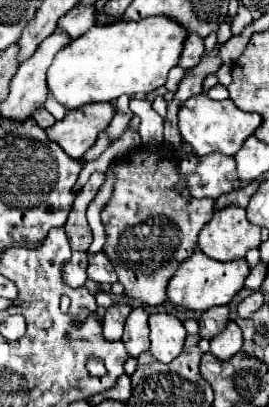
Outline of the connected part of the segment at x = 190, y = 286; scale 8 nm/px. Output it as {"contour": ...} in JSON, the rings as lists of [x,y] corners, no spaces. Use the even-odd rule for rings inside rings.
{"contour":[[[197,249],[187,261],[183,261],[177,267],[175,275],[169,279],[167,299],[171,303],[175,303],[175,305],[185,307],[185,309],[203,313],[203,311],[211,309],[211,307],[227,305],[235,297],[235,293],[243,287],[243,281],[245,281],[247,275],[249,275],[249,267],[247,267],[245,259],[221,263],[221,261],[215,261],[215,259],[207,257],[205,253],[201,253]]]}

